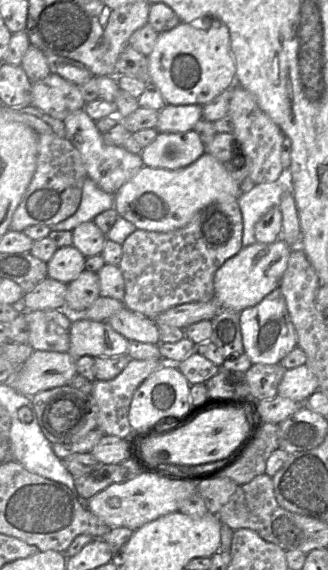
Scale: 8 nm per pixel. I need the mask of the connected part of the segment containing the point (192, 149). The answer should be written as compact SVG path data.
M194 130L159 133L141 152L145 166L177 170L195 162L206 152L206 145Z

